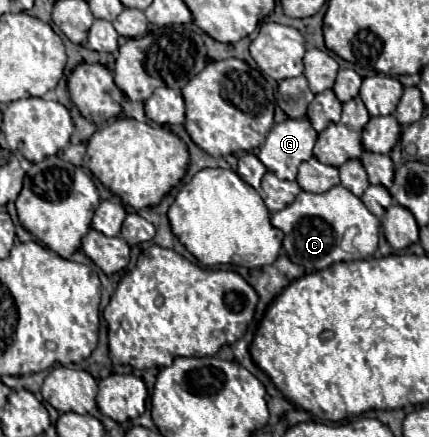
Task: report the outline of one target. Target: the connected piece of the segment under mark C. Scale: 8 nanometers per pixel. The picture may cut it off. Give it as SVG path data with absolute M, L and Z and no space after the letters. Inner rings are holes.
M343 185L331 187L327 193L307 193L301 191L299 197L287 205L285 209L271 215L271 225L281 229L285 233L283 237L283 249L287 257L303 265L307 273L321 271L337 261L353 261L353 259L365 259L371 257L377 251L377 239L379 239L379 219L363 205L359 197L353 193L347 193ZM349 227L359 227L359 237L355 237L357 253L345 253L341 249L343 233Z

